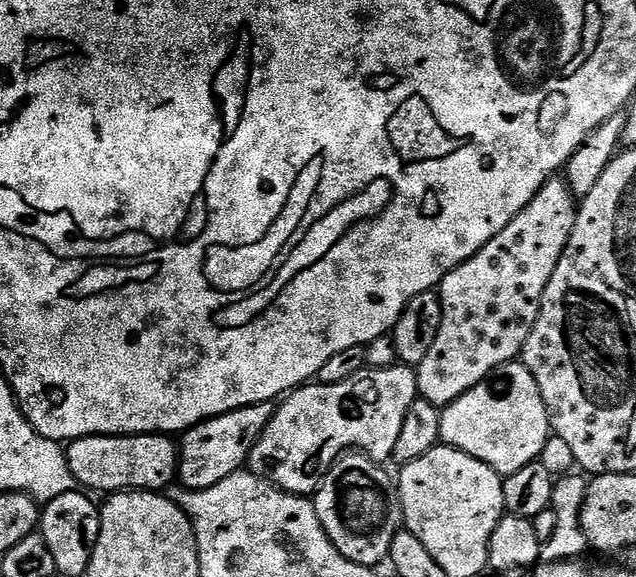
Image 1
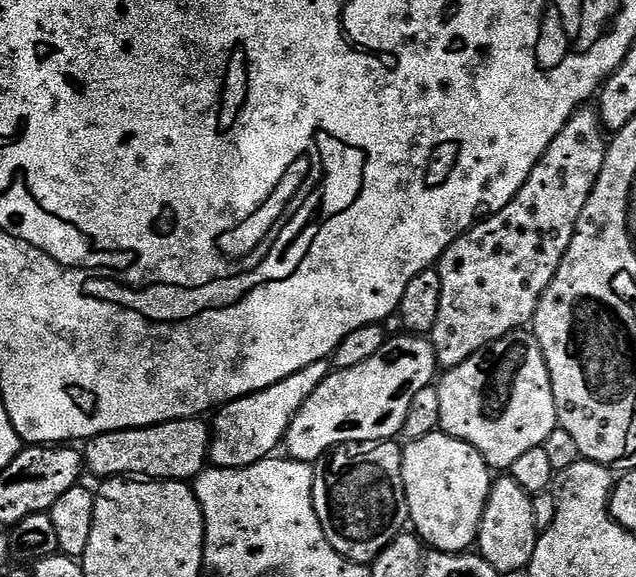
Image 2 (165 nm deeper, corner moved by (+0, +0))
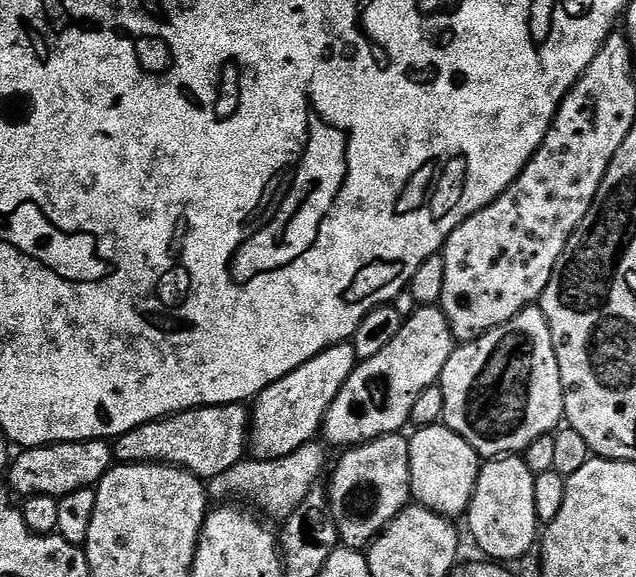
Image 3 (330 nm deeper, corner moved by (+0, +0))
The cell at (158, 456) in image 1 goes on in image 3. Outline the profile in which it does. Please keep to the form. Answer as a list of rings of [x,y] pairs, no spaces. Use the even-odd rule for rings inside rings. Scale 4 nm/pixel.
[[[243,403],[192,408],[163,420],[151,420],[115,437],[114,456],[121,464],[167,464],[185,468],[205,482],[245,459],[250,448],[250,412]]]

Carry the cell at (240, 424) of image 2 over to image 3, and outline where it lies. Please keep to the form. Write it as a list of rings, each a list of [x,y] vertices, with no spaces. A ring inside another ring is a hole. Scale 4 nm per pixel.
[[[351,343],[336,344],[310,358],[298,370],[266,386],[250,408],[250,452],[257,460],[277,460],[294,454],[304,444],[313,443],[321,431],[324,415],[342,390],[358,361]]]

